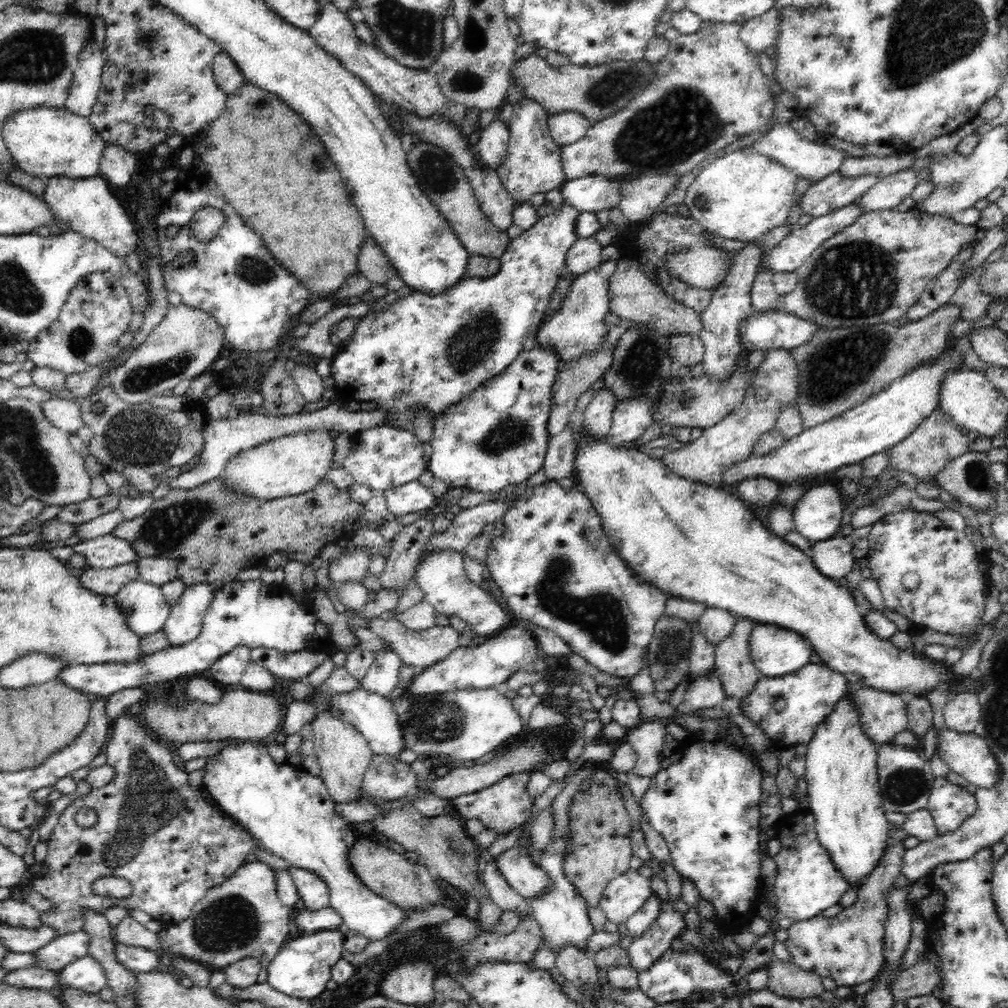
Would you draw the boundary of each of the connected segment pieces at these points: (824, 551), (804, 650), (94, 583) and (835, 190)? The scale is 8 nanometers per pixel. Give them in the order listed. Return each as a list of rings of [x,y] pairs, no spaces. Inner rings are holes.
[[[842,534],[816,542],[809,555],[822,576],[837,581],[844,578],[858,560],[852,555],[850,539]]]
[[[756,622],[750,636],[755,668],[768,678],[780,678],[810,663],[813,647],[796,631]]]
[[[138,560],[114,568],[86,568],[78,579],[94,594],[114,597],[128,582],[140,579]]]
[[[838,172],[830,174],[822,182],[812,184],[800,198],[801,214],[819,218],[830,211],[853,204],[869,192],[880,180],[880,175],[864,174],[858,177],[844,177]]]

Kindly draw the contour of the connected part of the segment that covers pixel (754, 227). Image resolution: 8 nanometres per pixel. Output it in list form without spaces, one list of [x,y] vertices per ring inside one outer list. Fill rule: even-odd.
[[[744,147],[711,160],[688,186],[682,205],[713,236],[748,242],[786,223],[798,179],[794,171],[774,159]]]

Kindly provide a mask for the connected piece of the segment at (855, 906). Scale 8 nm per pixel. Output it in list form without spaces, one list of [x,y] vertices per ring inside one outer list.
[[[891,824],[885,856],[869,874],[865,885],[858,888],[857,900],[851,906],[844,907],[832,918],[826,918],[821,913],[806,921],[795,921],[787,929],[785,944],[794,965],[821,977],[829,976],[838,987],[853,987],[880,974],[884,966],[884,932],[888,916],[885,892],[901,872],[903,854],[907,849],[902,840],[907,837],[898,824]]]

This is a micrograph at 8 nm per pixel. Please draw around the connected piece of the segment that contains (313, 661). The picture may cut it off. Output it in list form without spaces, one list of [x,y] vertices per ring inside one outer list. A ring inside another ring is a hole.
[[[256,648],[252,650],[251,661],[260,664],[280,679],[302,680],[309,676],[328,656],[327,652],[304,650],[285,654],[278,650]]]

